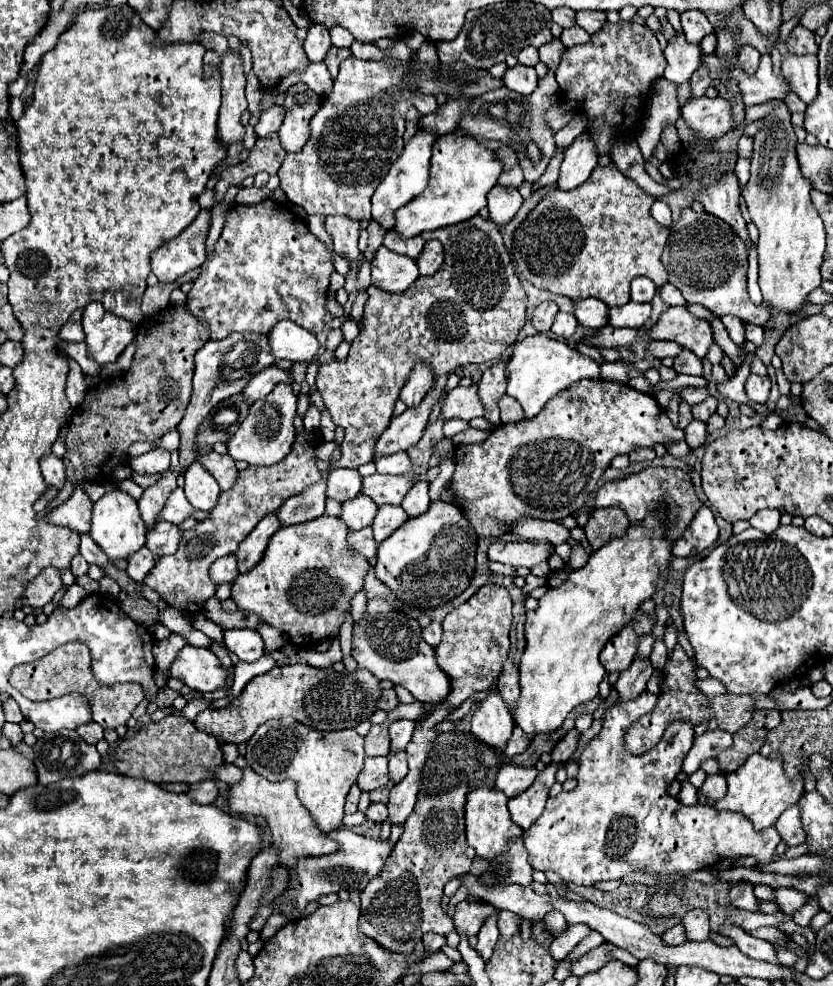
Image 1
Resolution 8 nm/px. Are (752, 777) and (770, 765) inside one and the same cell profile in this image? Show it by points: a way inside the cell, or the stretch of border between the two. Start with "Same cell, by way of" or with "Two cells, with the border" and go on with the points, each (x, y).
Same cell, by way of (762, 772)

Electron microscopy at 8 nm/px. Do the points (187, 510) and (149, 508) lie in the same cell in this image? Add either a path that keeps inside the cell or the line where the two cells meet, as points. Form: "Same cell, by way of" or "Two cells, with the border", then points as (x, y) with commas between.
Two cells, with the border (159, 519), (160, 512), (162, 512), (162, 510), (164, 509), (164, 506), (166, 505), (166, 502), (168, 501), (170, 494), (177, 487)

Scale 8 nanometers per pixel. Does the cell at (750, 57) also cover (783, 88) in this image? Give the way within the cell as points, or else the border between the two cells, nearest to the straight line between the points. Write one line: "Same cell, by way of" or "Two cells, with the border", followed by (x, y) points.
Two cells, with the border (737, 57), (742, 63), (744, 72), (752, 75), (758, 70), (761, 55)

